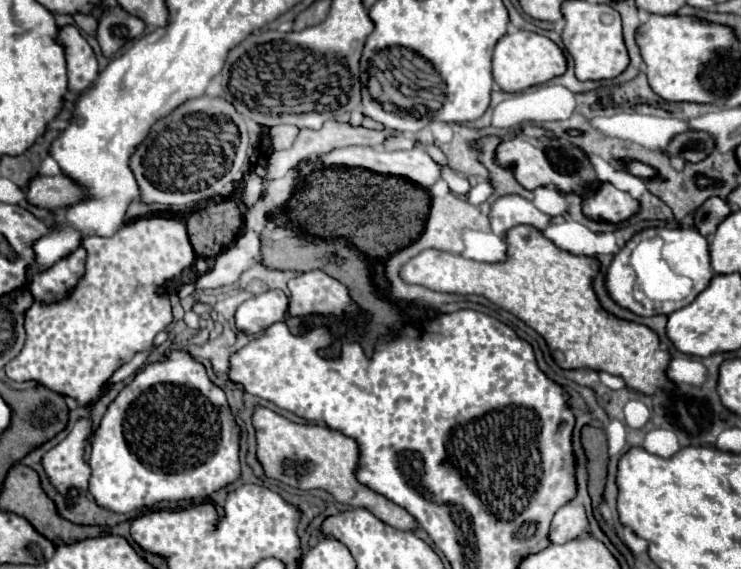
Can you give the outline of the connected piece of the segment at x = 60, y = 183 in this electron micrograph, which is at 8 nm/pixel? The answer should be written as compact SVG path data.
M36 175L28 183L26 199L28 199L28 203L32 203L40 209L56 209L56 207L66 207L66 205L78 203L80 199L84 199L84 193L66 175L56 175L56 177Z

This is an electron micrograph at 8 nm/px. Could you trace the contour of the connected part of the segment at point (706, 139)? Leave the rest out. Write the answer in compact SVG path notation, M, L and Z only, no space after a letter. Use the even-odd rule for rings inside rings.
M686 131L686 133L680 133L672 139L668 151L672 155L678 155L682 157L684 161L702 161L706 155L710 155L714 147L714 139L704 133L704 131Z

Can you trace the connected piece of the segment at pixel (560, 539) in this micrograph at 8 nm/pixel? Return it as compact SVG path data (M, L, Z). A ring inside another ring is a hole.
M570 501L562 505L552 523L550 523L550 543L566 543L570 539L576 539L580 533L588 529L588 519L584 513L584 507L576 501Z

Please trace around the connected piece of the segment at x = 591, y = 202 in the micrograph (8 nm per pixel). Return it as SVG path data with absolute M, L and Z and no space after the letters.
M600 183L596 189L586 189L582 199L582 213L592 221L620 223L638 211L638 201L618 191L612 183Z

